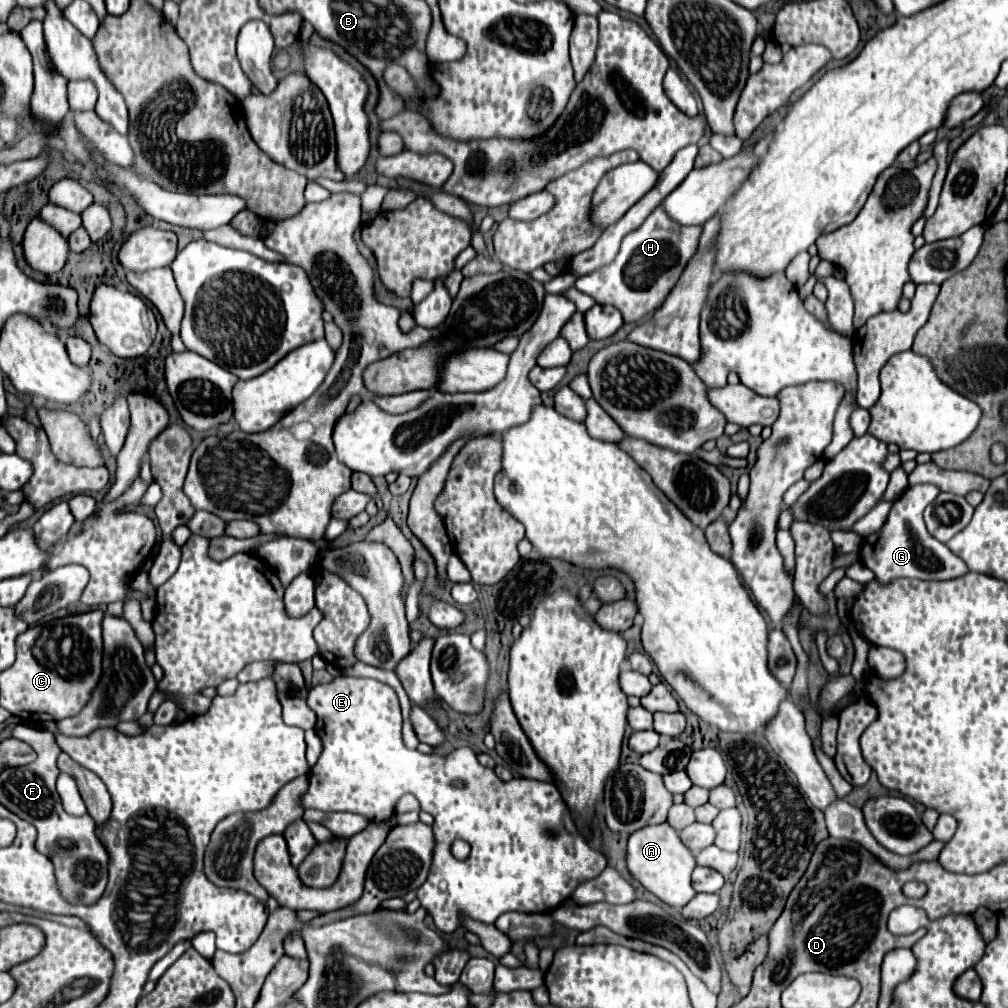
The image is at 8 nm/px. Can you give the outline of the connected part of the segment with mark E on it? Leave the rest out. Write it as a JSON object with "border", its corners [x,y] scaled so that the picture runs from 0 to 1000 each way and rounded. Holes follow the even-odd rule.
{"border":[[[333,672],[331,676],[327,678],[321,678],[321,680],[313,680],[308,684],[306,688],[306,697],[308,701],[312,703],[312,707],[315,709],[315,717],[313,717],[313,729],[319,733],[319,739],[321,739],[321,745],[313,757],[313,763],[310,761],[308,769],[306,769],[306,783],[300,787],[298,795],[300,795],[300,801],[302,803],[315,803],[315,805],[349,805],[349,807],[355,807],[355,809],[361,809],[367,816],[381,816],[381,814],[387,814],[393,807],[393,797],[395,793],[401,789],[401,787],[409,787],[415,795],[417,795],[417,801],[419,805],[427,807],[431,811],[431,830],[433,830],[433,842],[431,842],[431,854],[429,854],[429,862],[427,862],[427,868],[425,872],[421,874],[419,880],[415,880],[413,888],[419,896],[419,900],[429,908],[435,924],[438,926],[450,926],[452,922],[458,920],[458,912],[466,910],[470,914],[476,914],[480,918],[490,918],[490,914],[502,906],[502,904],[518,904],[518,906],[546,906],[550,904],[554,898],[558,898],[565,888],[567,888],[567,882],[571,882],[571,878],[575,874],[581,874],[581,872],[587,872],[591,870],[595,864],[599,864],[601,860],[601,850],[593,844],[589,844],[585,838],[583,838],[583,832],[581,828],[571,820],[571,816],[567,814],[567,809],[554,785],[554,781],[550,777],[540,777],[540,775],[530,775],[530,773],[506,773],[506,775],[498,775],[490,763],[486,761],[480,761],[474,757],[474,751],[472,747],[466,743],[466,741],[454,741],[450,743],[448,747],[444,747],[442,751],[438,749],[421,749],[417,745],[409,745],[401,739],[399,735],[399,707],[397,707],[397,697],[395,697],[395,691],[391,688],[389,682],[373,676],[373,674],[355,674],[355,672]],[[452,775],[456,775],[458,779],[454,781]],[[452,832],[460,832],[466,836],[468,844],[466,844],[466,850],[460,852],[460,854],[454,854],[452,850],[448,850],[446,846],[446,838],[448,834]]]}

